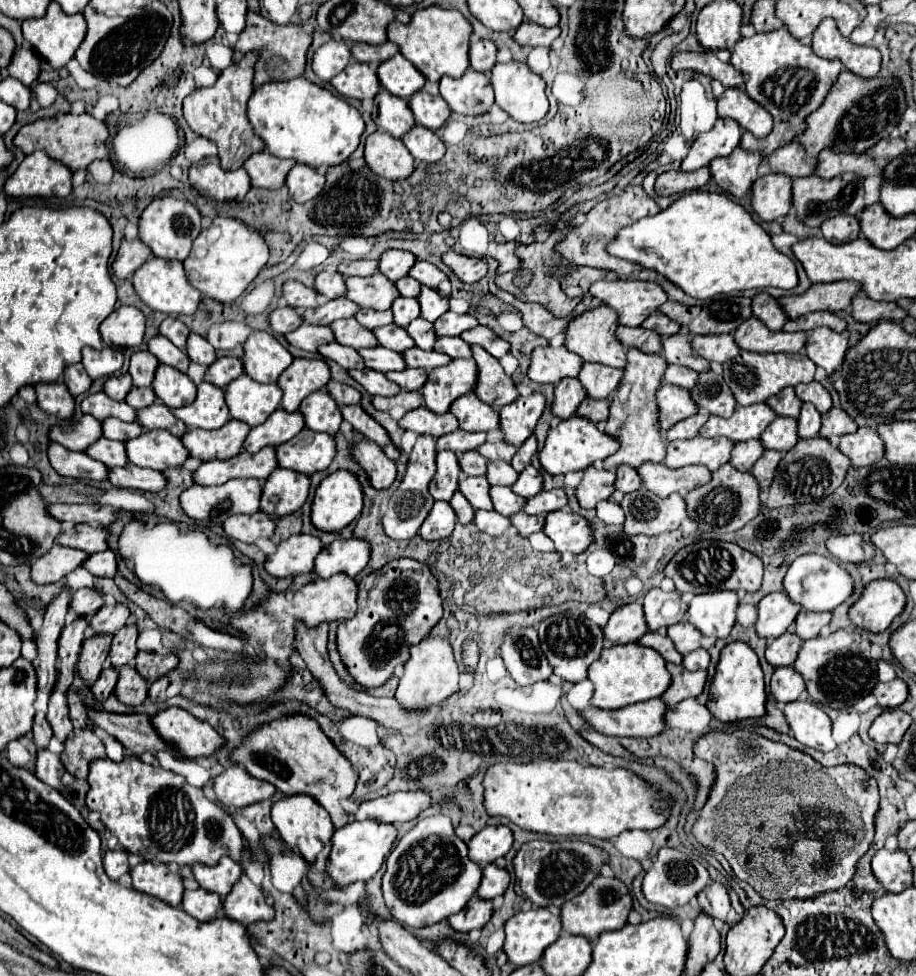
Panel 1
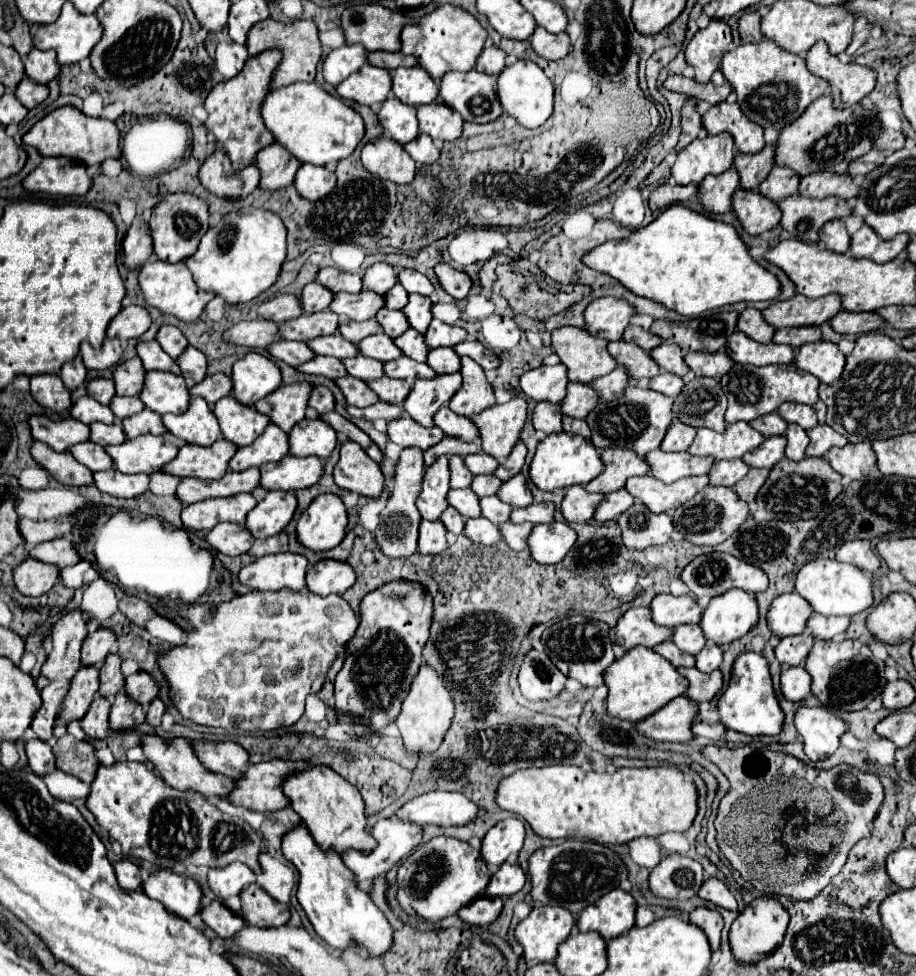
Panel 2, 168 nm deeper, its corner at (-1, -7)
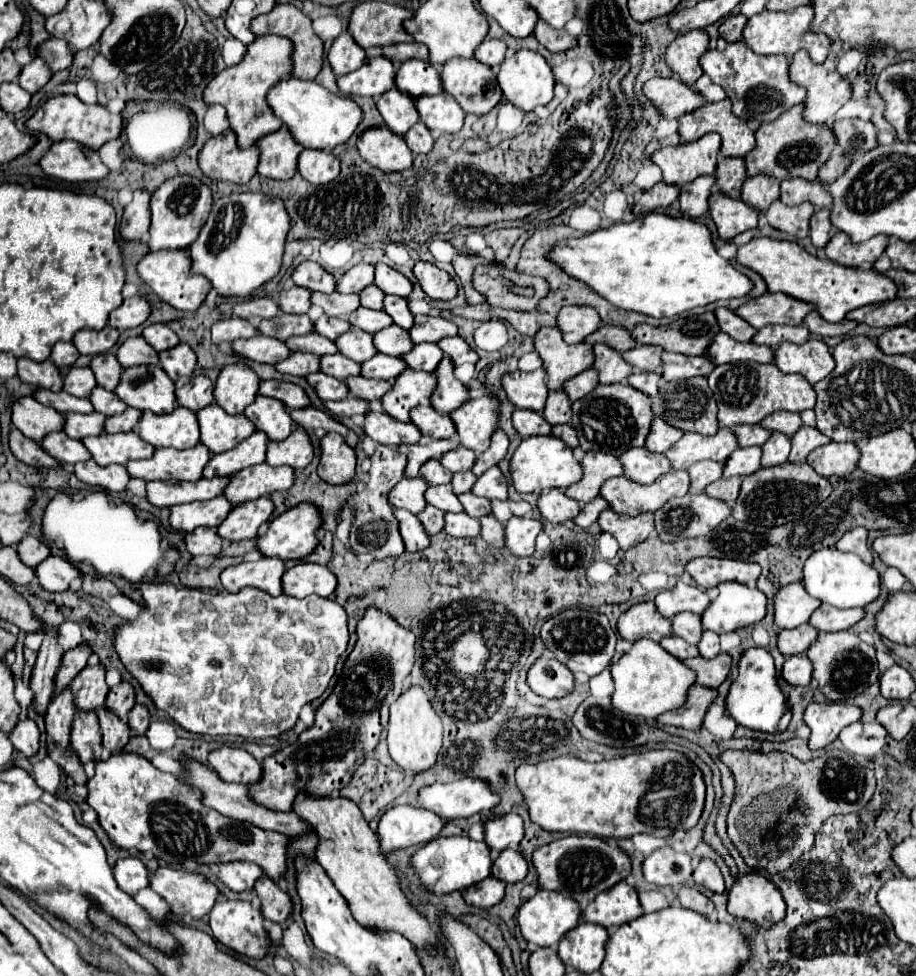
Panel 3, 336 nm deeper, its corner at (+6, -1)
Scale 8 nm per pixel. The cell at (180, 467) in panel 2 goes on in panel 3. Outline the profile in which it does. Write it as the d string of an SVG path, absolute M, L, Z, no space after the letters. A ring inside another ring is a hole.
M197 444L187 450L157 448L149 460L131 460L127 472L131 478L143 480L181 480L193 482L203 476L203 468L211 458L205 444Z

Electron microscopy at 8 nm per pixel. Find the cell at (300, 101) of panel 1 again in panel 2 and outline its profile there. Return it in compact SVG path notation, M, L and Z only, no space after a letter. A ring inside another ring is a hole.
M314 82L270 90L262 104L262 118L276 142L296 154L300 162L323 166L330 172L335 172L338 162L354 152L364 136L362 116Z

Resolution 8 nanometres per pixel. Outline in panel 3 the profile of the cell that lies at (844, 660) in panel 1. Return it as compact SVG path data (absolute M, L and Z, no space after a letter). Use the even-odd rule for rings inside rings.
M849 630L819 632L817 642L811 644L807 650L807 658L811 658L813 664L813 680L817 682L825 698L833 702L845 702L849 698L855 698L879 680L875 648L861 642L861 638Z

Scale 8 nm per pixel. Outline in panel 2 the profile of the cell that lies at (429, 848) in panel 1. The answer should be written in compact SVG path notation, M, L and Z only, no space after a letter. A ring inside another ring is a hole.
M438 836L438 838L432 838L428 844L418 846L402 862L402 866L398 870L398 902L410 916L416 916L418 920L424 920L424 922L436 922L450 914L456 914L462 906L466 906L474 898L482 896L488 882L490 882L490 872L488 872L488 866L484 864L484 860L480 858L480 850L474 850L468 842L462 842L462 840Z

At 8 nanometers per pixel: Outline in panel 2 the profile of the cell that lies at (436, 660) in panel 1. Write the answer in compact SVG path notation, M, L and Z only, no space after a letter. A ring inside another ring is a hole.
M422 666L410 686L406 700L402 702L402 712L396 718L396 726L400 730L406 752L414 752L414 754L436 752L440 742L444 740L446 730L450 728L452 716L454 716L454 702L442 678L430 666Z

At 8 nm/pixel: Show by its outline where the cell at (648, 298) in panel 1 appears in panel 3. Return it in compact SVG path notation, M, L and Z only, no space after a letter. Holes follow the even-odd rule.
M565 306L557 316L557 326L569 344L583 342L591 332L599 330L601 316L589 306Z

